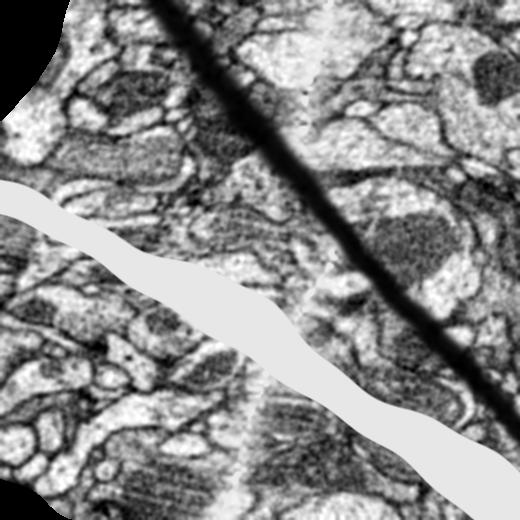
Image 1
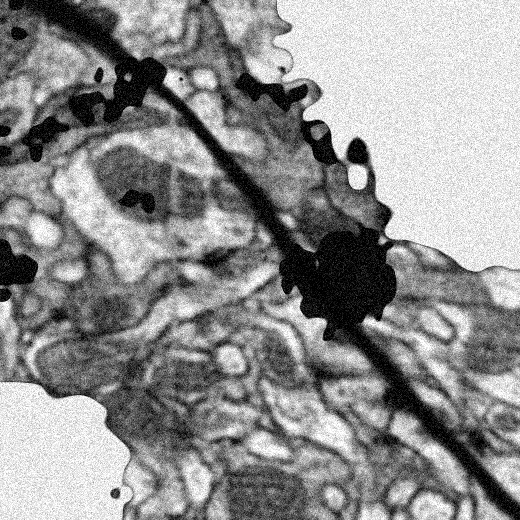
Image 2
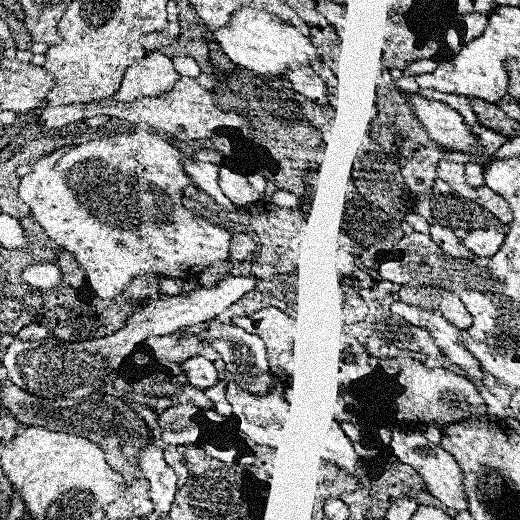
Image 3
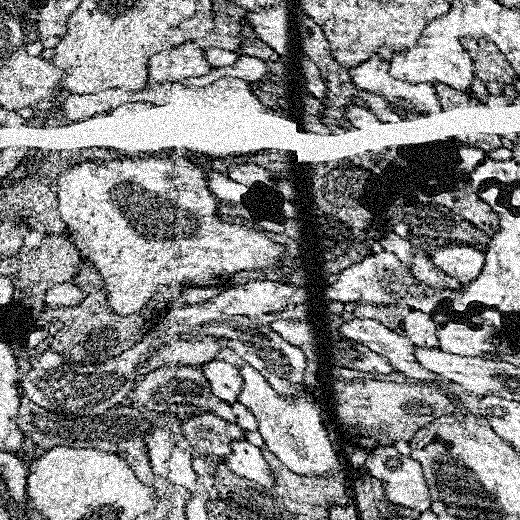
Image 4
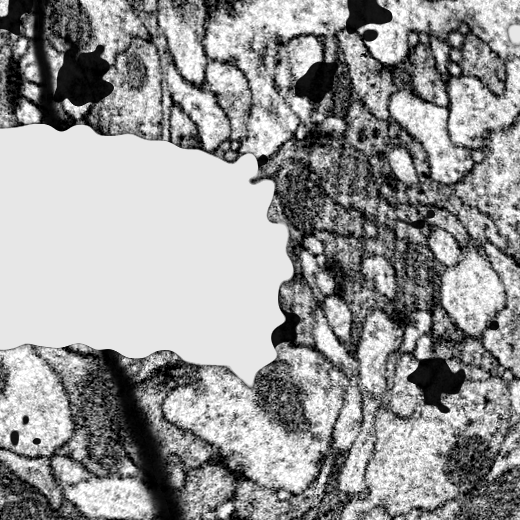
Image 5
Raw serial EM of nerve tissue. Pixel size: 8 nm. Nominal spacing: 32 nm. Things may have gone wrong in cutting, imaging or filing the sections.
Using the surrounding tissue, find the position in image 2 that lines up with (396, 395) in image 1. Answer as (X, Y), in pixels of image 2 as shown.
(106, 359)

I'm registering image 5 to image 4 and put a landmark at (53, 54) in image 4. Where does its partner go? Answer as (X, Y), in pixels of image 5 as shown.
(399, 513)

